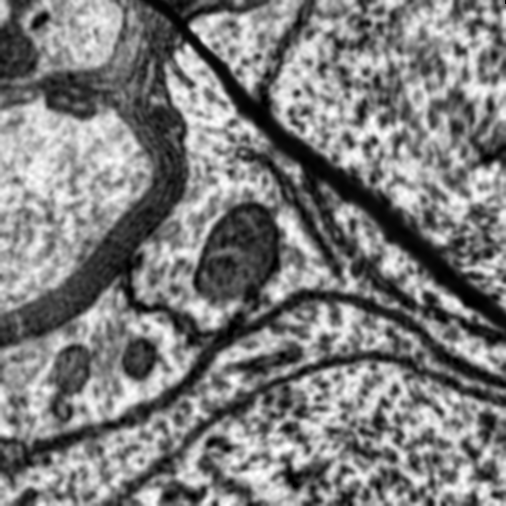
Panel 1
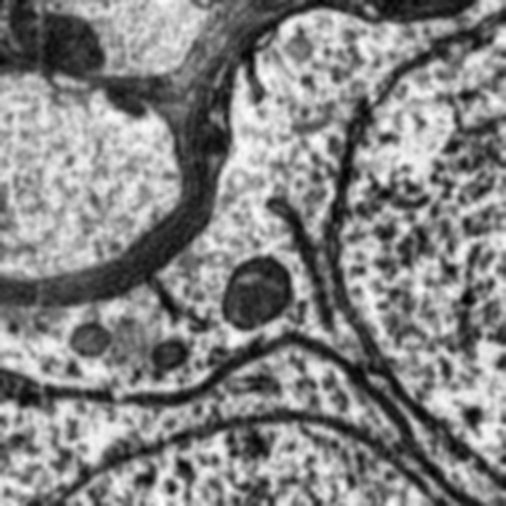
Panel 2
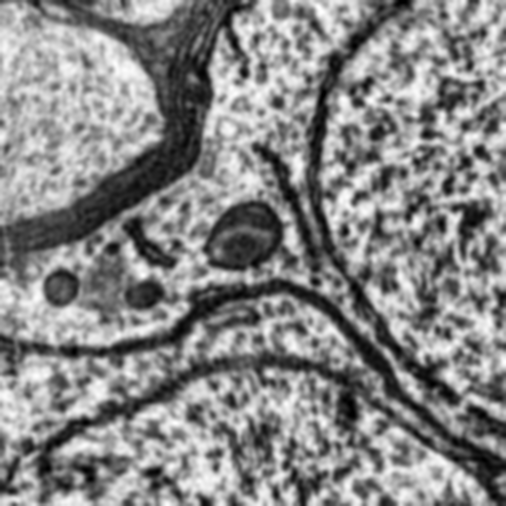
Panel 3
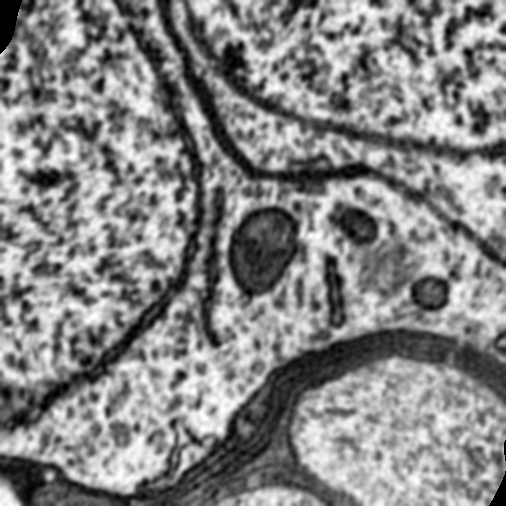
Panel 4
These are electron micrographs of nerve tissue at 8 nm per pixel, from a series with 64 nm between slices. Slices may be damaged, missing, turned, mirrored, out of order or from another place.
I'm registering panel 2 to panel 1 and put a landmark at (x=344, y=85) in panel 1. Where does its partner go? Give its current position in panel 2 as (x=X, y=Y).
(x=458, y=131)

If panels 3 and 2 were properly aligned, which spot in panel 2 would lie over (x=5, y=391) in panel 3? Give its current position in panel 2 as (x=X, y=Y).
(x=29, y=432)

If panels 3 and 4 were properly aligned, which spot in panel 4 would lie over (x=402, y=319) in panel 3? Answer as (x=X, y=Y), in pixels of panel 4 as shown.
(x=150, y=120)

